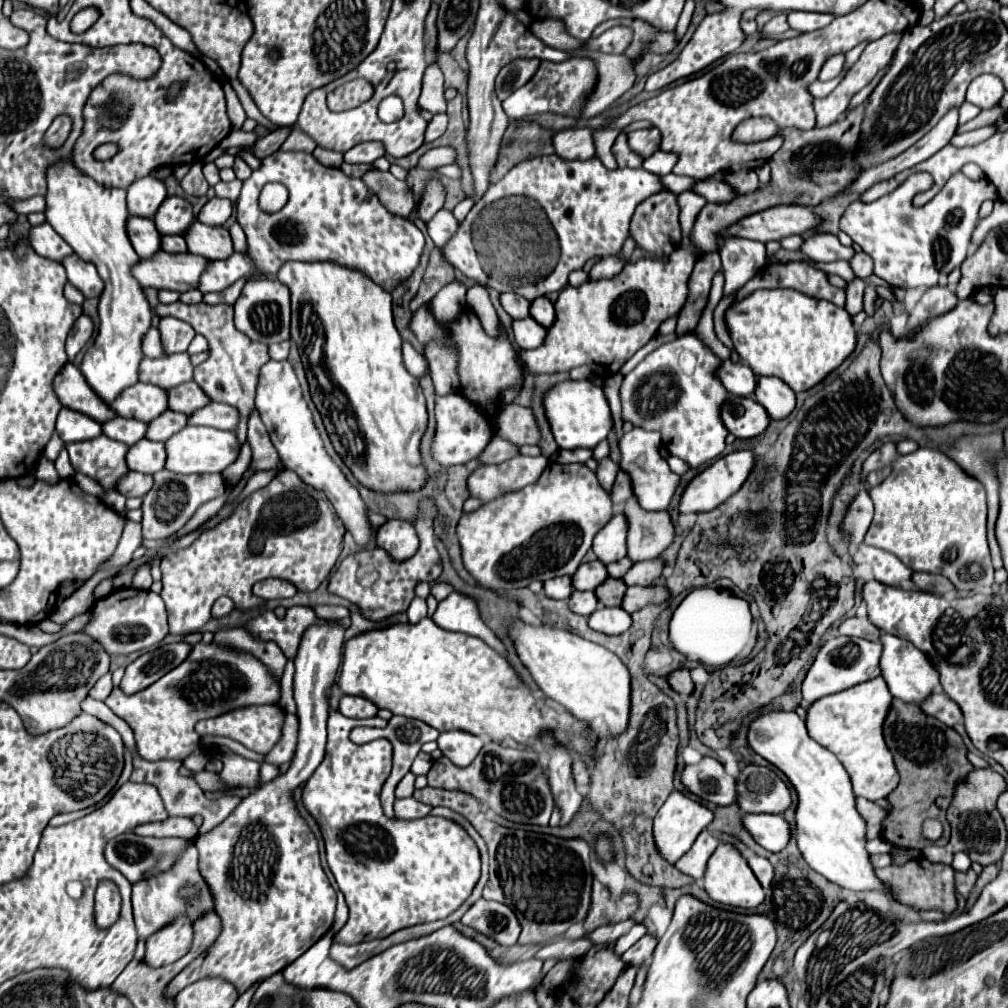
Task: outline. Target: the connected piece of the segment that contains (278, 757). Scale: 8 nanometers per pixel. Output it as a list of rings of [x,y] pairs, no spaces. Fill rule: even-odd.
[[[287,712],[287,720],[283,726],[283,738],[277,742],[277,746],[267,754],[265,762],[273,762],[273,764],[285,764],[295,756],[295,748],[297,748],[297,736],[299,736],[299,718],[297,714],[289,714]]]

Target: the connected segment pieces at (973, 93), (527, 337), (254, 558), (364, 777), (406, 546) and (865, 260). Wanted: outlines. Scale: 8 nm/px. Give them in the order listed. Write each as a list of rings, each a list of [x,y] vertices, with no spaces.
[[[983,74],[969,84],[967,102],[975,104],[981,110],[989,110],[999,104],[1003,94],[1005,94],[1003,82],[999,82],[999,78],[993,74]]]
[[[523,318],[523,320],[513,320],[513,334],[519,348],[533,350],[543,344],[547,328],[539,326],[539,322],[535,322],[533,318]]]
[[[283,470],[265,488],[255,490],[251,496],[239,502],[229,518],[221,520],[215,528],[203,530],[191,546],[169,552],[161,560],[161,598],[167,606],[169,634],[199,632],[199,628],[203,628],[211,620],[211,606],[219,596],[229,596],[235,602],[235,608],[243,612],[261,608],[265,600],[253,594],[253,584],[265,578],[289,580],[301,592],[315,590],[323,580],[329,578],[331,570],[335,568],[343,550],[343,534],[345,526],[335,514],[331,502],[327,502],[327,496],[321,490],[307,486],[295,472]]]
[[[329,712],[327,720],[329,736],[325,758],[313,772],[313,776],[307,780],[303,790],[303,804],[321,826],[327,850],[327,864],[349,906],[349,920],[335,936],[335,942],[339,944],[359,944],[375,938],[385,938],[387,934],[393,934],[413,924],[447,918],[471,896],[481,876],[479,848],[463,826],[439,816],[425,816],[419,820],[397,820],[387,818],[383,814],[379,792],[391,772],[393,746],[387,738],[379,738],[367,744],[351,742],[349,740],[351,730],[355,726],[365,724],[381,728],[387,726],[387,722],[381,720],[379,716],[367,720],[353,720],[339,712]]]
[[[393,518],[377,530],[377,546],[385,548],[397,560],[411,558],[419,548],[419,536],[411,522]]]
[[[865,252],[855,254],[849,264],[851,264],[853,272],[857,274],[857,278],[867,278],[867,276],[873,274],[873,258],[869,254],[865,254]]]

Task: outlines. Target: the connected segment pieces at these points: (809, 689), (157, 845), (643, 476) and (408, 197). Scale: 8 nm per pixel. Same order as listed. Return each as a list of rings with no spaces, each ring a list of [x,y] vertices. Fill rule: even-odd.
[[[837,636],[827,640],[819,654],[815,656],[813,666],[809,668],[805,680],[803,680],[803,700],[805,702],[817,702],[819,698],[825,698],[829,694],[837,694],[841,690],[847,690],[859,682],[867,682],[879,676],[879,654],[883,652],[883,646],[879,642],[869,642],[863,638],[851,638],[851,636]]]
[[[125,832],[117,838],[113,838],[105,846],[105,858],[131,884],[135,884],[141,878],[151,878],[155,874],[163,874],[163,872],[171,870],[171,866],[175,866],[175,862],[179,860],[179,854],[187,846],[193,846],[193,844],[195,844],[195,838],[189,838],[189,840],[187,838],[151,838],[151,836],[139,836],[135,832]]]
[[[633,428],[631,432],[627,432],[619,442],[619,450],[621,450],[619,466],[631,474],[633,494],[639,498],[639,504],[645,510],[667,510],[681,482],[681,476],[675,474],[669,468],[669,464],[659,456],[659,446],[661,446],[659,432],[647,432],[639,428]]]
[[[367,170],[361,178],[363,182],[367,182],[367,188],[379,196],[379,200],[389,212],[401,218],[409,216],[415,204],[415,196],[407,182],[401,182],[391,172],[381,170]]]

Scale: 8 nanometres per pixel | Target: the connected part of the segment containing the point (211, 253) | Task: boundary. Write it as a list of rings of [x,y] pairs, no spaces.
[[[193,222],[185,232],[187,246],[191,254],[199,254],[209,260],[229,258],[233,254],[233,242],[229,230],[221,226],[205,226],[201,222]]]

